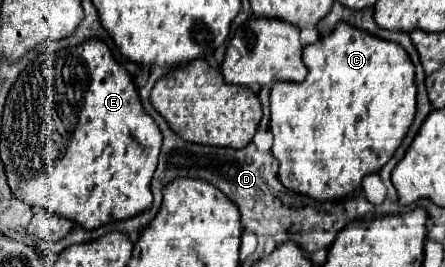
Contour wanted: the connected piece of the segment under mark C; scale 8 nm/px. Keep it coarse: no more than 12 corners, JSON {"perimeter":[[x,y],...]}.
{"perimeter":[[348,23],[270,89],[286,189],[360,191],[416,115],[414,65]]}

